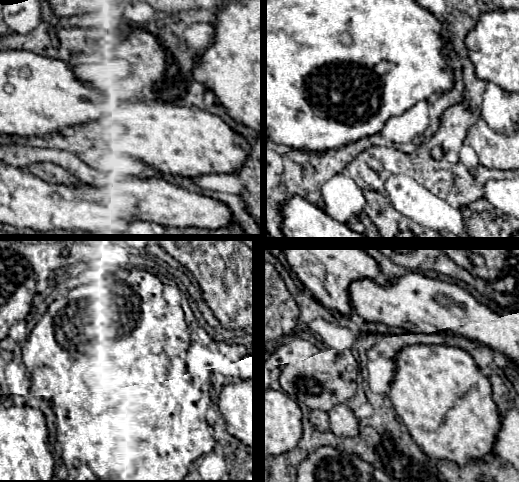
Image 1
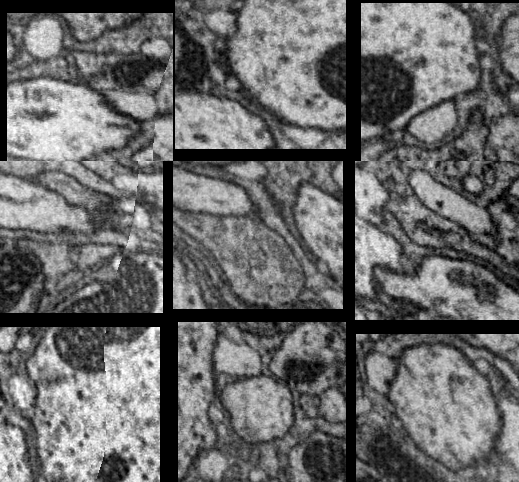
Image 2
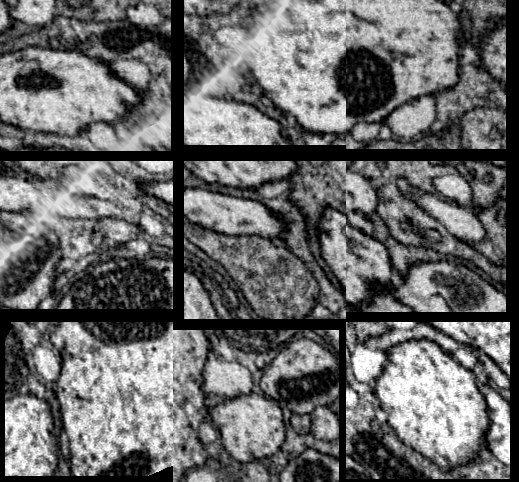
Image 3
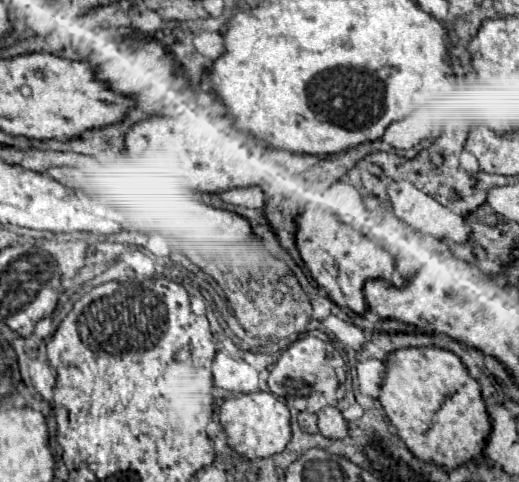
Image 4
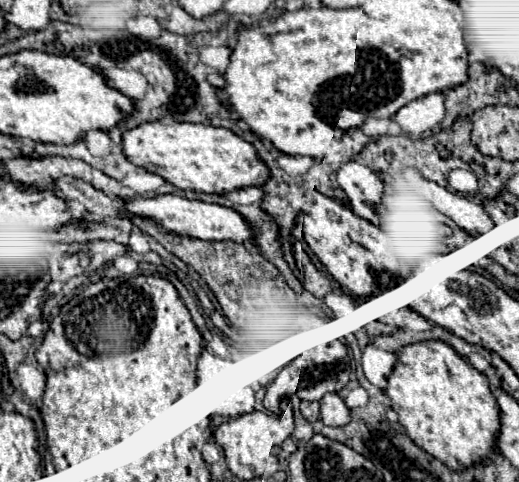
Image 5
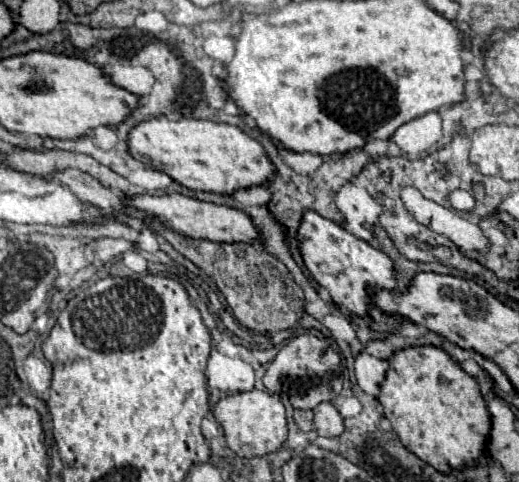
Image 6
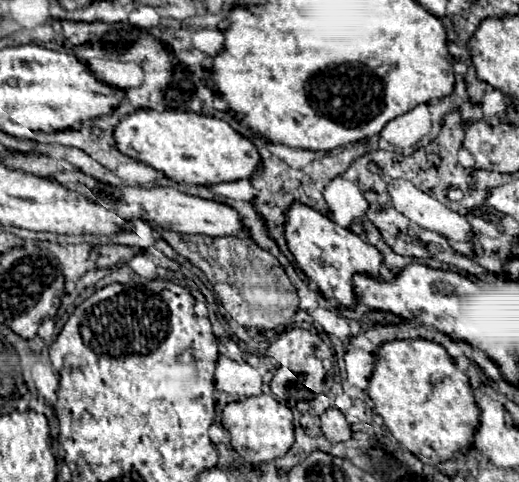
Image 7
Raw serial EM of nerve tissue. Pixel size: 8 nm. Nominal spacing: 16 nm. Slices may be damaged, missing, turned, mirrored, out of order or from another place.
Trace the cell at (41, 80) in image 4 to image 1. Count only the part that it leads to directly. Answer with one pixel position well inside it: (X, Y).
(16, 93)

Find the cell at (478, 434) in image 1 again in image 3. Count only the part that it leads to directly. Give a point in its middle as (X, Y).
(432, 401)

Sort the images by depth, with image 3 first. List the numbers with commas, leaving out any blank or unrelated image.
3, 5, 6, 2, 7, 4, 1

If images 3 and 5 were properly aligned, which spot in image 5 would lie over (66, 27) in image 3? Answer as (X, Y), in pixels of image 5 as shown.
(63, 32)

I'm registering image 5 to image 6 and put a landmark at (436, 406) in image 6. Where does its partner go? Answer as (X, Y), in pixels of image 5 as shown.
(443, 401)

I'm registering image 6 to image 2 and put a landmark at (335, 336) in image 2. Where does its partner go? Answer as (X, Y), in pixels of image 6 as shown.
(328, 350)

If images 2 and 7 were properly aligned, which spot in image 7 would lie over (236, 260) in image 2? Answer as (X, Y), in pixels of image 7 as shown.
(229, 280)

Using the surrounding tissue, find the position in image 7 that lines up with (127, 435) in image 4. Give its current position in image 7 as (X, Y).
(130, 438)

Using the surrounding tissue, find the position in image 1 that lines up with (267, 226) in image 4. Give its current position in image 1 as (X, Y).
(250, 211)

